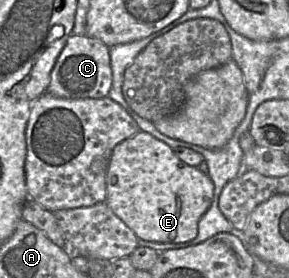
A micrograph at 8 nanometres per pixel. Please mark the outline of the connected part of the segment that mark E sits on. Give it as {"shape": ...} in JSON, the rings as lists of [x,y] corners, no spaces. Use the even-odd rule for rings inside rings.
{"shape":[[[139,131],[113,149],[106,174],[106,203],[135,233],[138,239],[157,243],[184,243],[194,240],[198,223],[211,206],[214,184],[197,167],[181,161],[164,142]]]}

